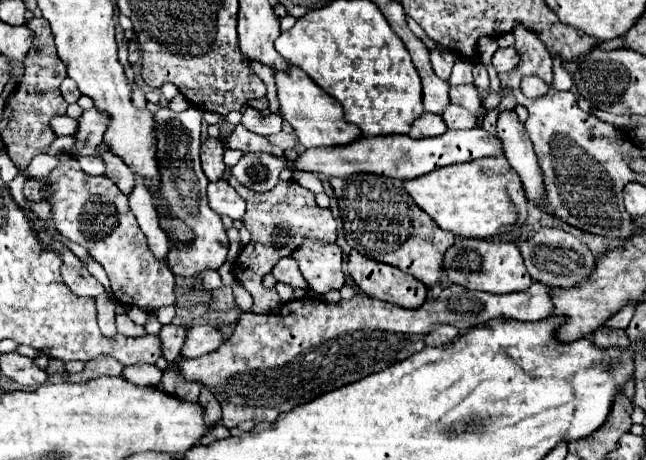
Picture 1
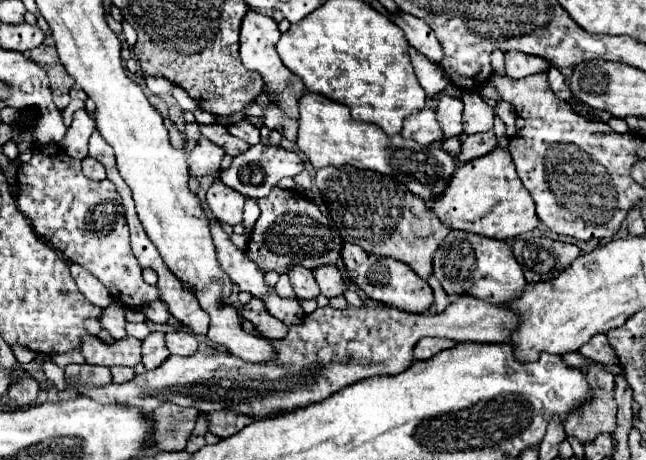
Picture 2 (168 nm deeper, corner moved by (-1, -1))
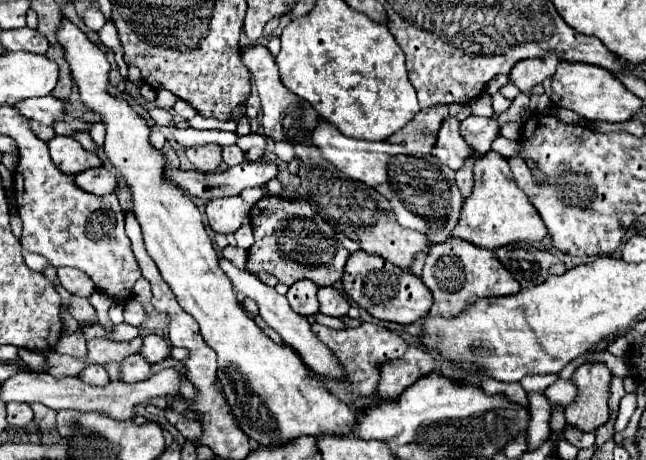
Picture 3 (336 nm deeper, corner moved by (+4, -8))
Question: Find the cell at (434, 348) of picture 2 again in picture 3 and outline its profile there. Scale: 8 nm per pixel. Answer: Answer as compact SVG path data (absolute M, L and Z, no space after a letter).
M410 347L396 361L384 361L384 365L380 367L380 381L378 381L380 399L386 401L400 399L406 387L414 385L420 377L430 375L432 369L434 369L432 355L420 347Z

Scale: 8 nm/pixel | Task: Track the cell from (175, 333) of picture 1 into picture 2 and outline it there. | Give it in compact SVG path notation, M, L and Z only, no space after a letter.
M151 332L145 340L143 340L143 348L141 348L141 356L143 356L143 364L147 370L157 368L159 364L163 364L169 358L169 350L165 346L165 334L163 332Z

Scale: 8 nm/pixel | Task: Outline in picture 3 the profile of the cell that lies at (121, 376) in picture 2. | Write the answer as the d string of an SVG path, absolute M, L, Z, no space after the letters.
M88 365L80 375L78 375L80 381L88 383L88 385L108 385L110 379L108 379L108 373L104 371L102 365Z

